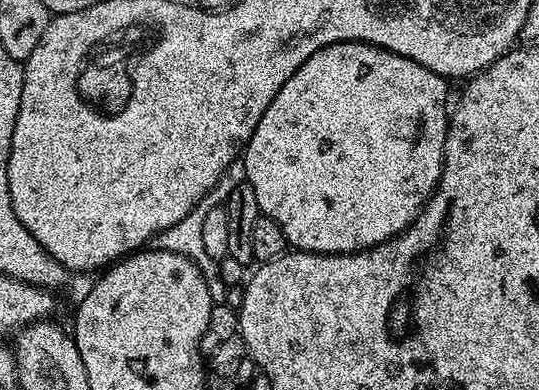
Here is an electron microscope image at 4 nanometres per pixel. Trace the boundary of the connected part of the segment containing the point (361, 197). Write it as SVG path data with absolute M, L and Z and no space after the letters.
M356 40L349 42L341 42L340 44L330 44L321 50L317 50L312 54L305 63L295 71L293 78L289 78L289 82L285 82L285 86L281 86L281 90L277 90L277 98L273 98L273 102L269 106L269 110L265 110L265 114L261 114L261 122L257 122L257 130L253 130L253 134L249 138L247 147L241 153L241 159L245 166L245 174L247 175L246 184L253 186L253 194L257 194L257 206L260 213L269 218L273 218L273 222L277 222L277 226L281 226L281 234L285 234L288 245L292 249L300 252L320 252L321 254L349 254L350 252L364 252L367 248L372 248L378 244L384 244L387 240L392 240L395 236L399 236L409 225L419 217L423 207L427 205L428 200L435 194L435 187L439 184L439 179L443 173L443 159L445 158L445 146L447 145L447 130L449 127L449 104L447 108L447 84L448 81L442 76L438 76L433 70L429 70L425 66L421 66L417 62L413 62L409 58L405 58L396 52L390 52L384 48L379 48L376 44L362 44Z

